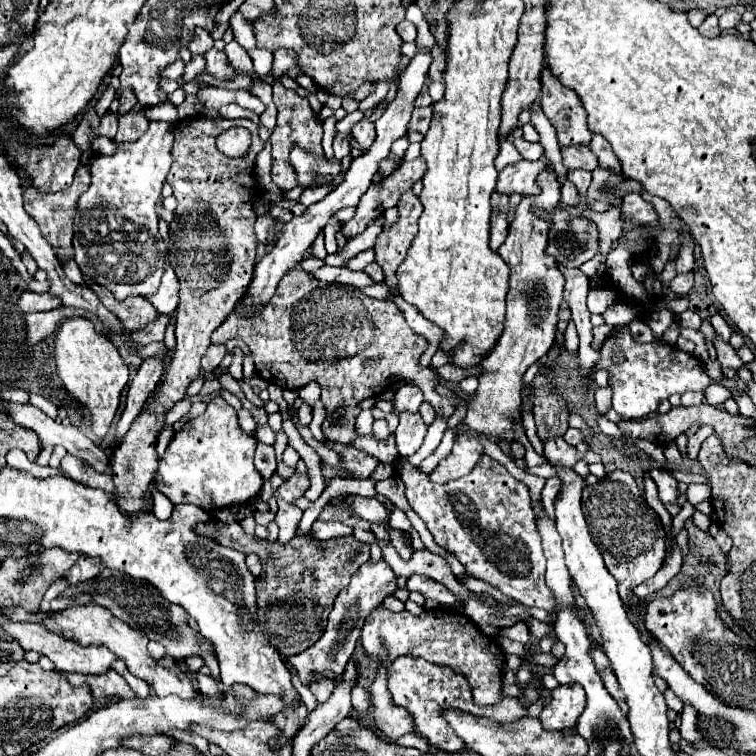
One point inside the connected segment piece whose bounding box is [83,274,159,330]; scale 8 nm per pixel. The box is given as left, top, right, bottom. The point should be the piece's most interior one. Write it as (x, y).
(134, 312)

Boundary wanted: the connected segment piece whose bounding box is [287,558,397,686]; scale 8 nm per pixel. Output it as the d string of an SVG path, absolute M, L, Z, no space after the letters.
M383 558L379 562L367 560L365 564L361 564L361 568L351 576L349 586L339 592L339 596L335 600L335 606L333 606L333 610L329 614L329 622L327 622L325 634L319 638L317 644L313 644L307 650L307 660L309 660L313 672L303 672L301 654L289 656L287 658L287 668L295 670L295 674L299 676L299 680L305 686L311 682L313 674L319 674L319 676L331 678L331 680L341 676L343 670L345 670L345 664L349 662L349 658L351 658L351 654L355 650L355 644L359 640L363 618L367 618L371 614L371 610L375 610L383 602L383 598L393 594L395 590L397 590L397 576L393 574L393 570L389 568L389 564Z

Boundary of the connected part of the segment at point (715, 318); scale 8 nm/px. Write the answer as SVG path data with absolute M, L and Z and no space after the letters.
M715 314L710 319L714 329L721 335L725 342L729 342L730 336L733 334L733 329L727 324L725 319L720 314Z

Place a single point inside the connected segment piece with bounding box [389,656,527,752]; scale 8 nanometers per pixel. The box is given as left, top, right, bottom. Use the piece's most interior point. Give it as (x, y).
(423, 689)

